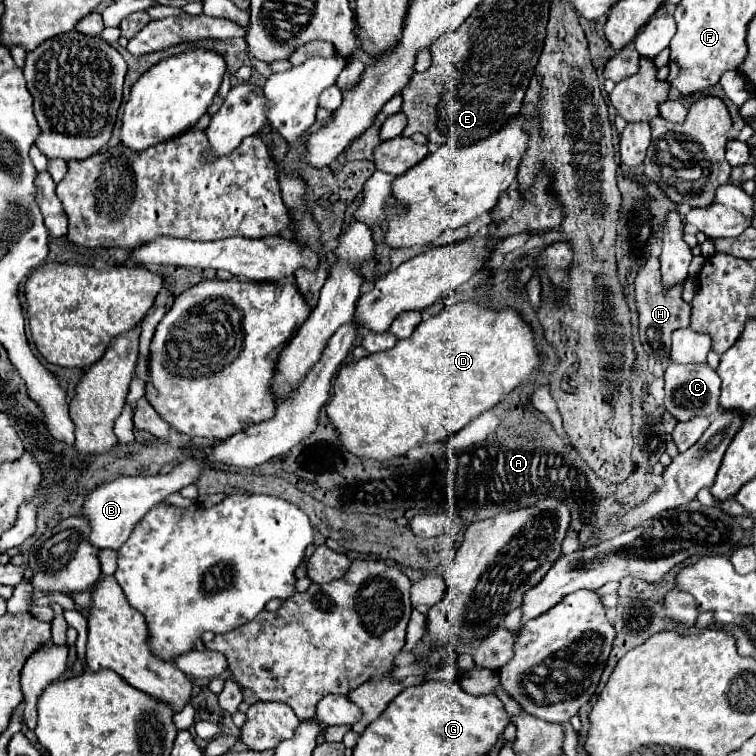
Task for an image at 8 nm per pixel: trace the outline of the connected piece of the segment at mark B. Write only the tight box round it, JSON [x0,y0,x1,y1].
[82,461,204,549]

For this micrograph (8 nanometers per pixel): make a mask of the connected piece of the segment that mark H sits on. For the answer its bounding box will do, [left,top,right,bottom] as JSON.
[634,255,690,361]

